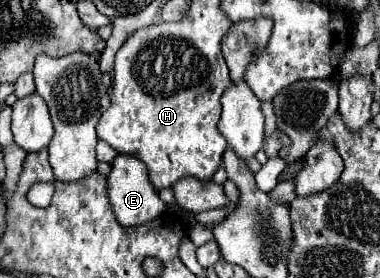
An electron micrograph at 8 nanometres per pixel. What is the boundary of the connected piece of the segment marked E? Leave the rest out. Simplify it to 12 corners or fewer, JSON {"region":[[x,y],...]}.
{"region":[[119,154],[107,198],[125,228],[165,210],[135,156]]}

